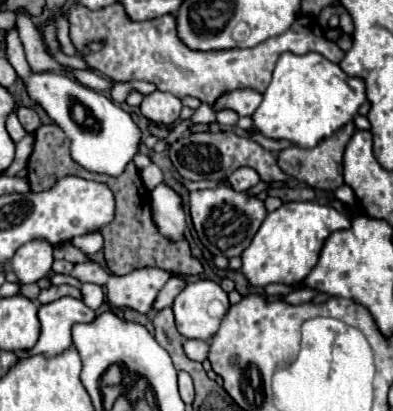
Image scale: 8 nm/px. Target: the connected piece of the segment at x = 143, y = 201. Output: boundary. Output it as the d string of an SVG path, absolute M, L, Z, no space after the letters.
M135 164L127 166L125 174L119 178L95 174L95 181L105 183L113 192L115 199L115 222L111 222L111 226L105 226L101 230L101 234L105 238L105 250L103 250L105 262L113 274L125 276L125 274L145 268L145 266L157 266L169 274L177 274L183 278L197 276L203 272L201 262L191 256L189 244L185 240L171 242L159 234L157 226L151 220L149 190L143 186Z

